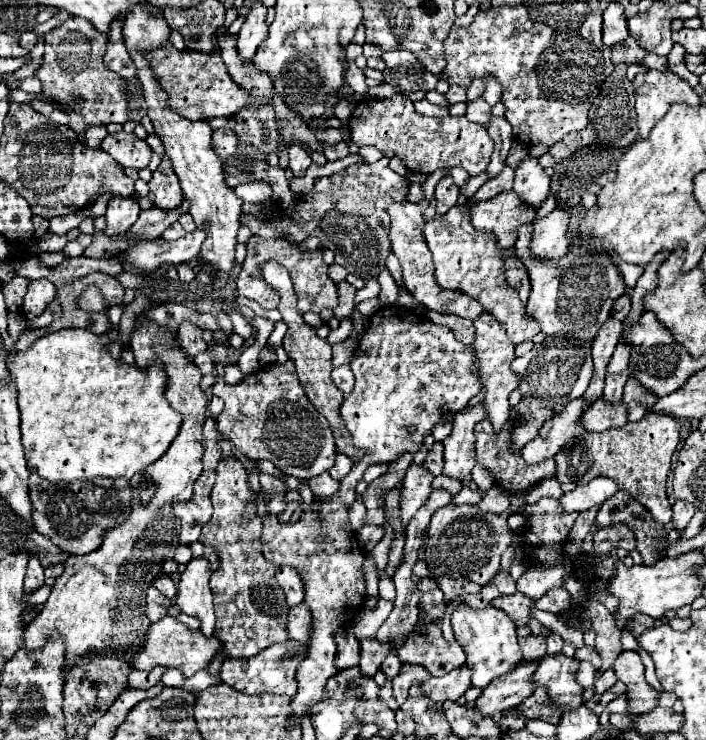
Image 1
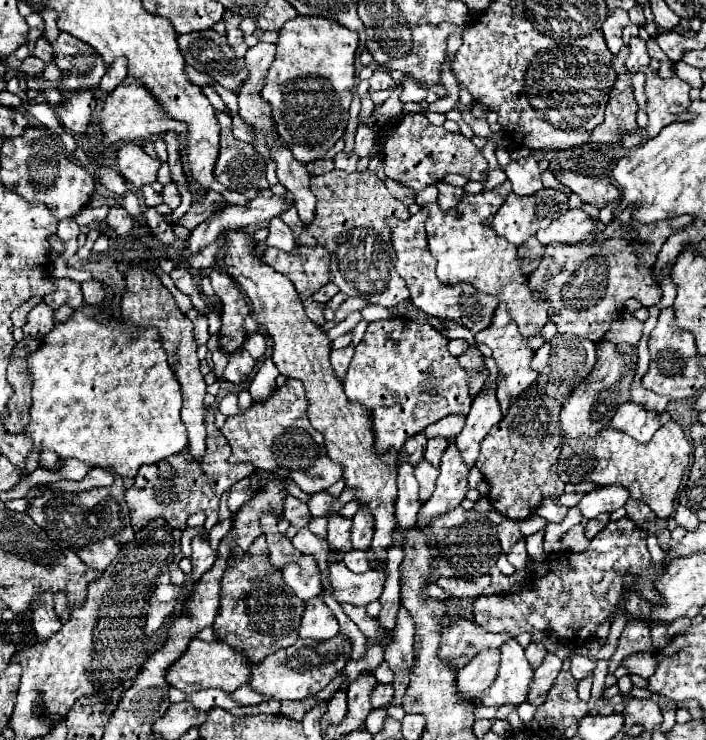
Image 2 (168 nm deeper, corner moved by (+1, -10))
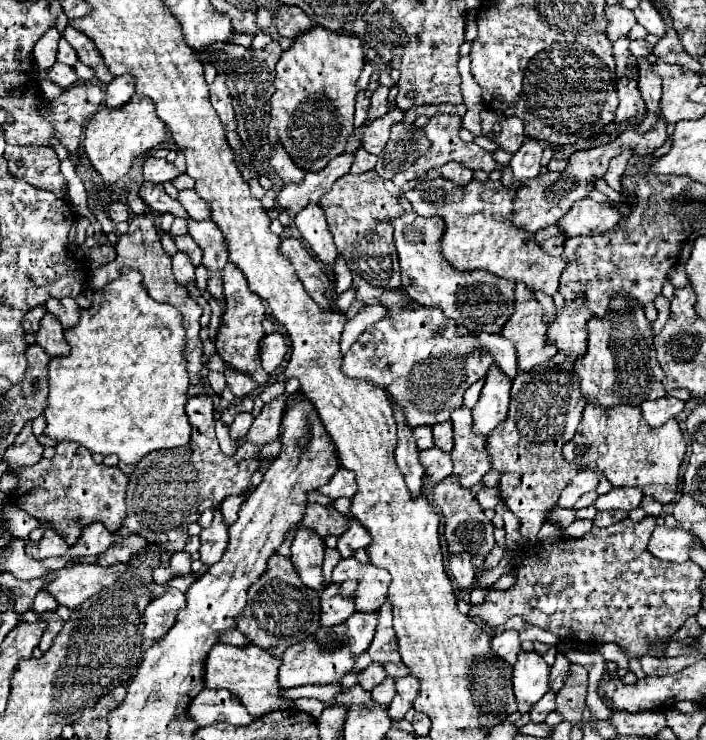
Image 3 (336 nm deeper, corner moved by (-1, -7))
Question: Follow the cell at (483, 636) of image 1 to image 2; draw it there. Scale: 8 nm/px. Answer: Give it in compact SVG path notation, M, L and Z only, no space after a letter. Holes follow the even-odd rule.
M510 639L500 647L502 661L496 681L488 687L482 703L484 705L522 705L528 697L530 683L534 679L534 669L528 663L524 649L516 639Z

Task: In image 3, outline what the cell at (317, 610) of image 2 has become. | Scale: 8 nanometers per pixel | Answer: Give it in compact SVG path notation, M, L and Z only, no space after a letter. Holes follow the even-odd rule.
M334 584L324 588L320 596L320 626L342 624L354 612L356 612L354 602L348 598L342 598Z

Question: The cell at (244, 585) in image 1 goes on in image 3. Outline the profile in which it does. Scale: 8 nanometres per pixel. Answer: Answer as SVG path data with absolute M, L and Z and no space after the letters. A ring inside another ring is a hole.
M274 554L268 560L266 572L254 582L252 588L248 588L248 598L246 608L236 620L236 628L250 640L250 644L264 648L276 658L280 658L288 646L298 644L320 626L320 596L302 584L286 556Z

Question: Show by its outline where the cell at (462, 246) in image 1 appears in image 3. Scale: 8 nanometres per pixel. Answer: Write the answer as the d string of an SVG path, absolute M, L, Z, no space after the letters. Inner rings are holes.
M436 178L420 188L408 190L404 196L417 214L424 217L442 216L444 234L440 248L454 270L486 270L498 278L522 282L532 292L542 290L544 294L554 296L558 292L558 278L566 262L544 254L534 242L534 234L518 230L510 224L512 194L514 190L504 188L502 182L472 180L466 186L456 186L450 180Z

